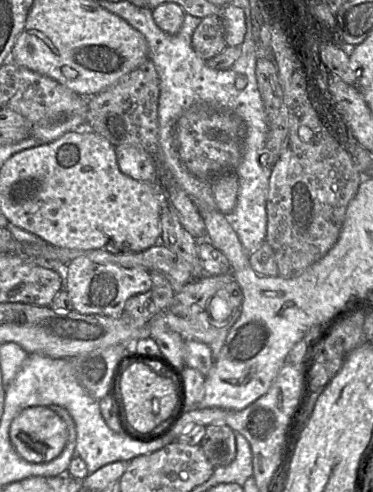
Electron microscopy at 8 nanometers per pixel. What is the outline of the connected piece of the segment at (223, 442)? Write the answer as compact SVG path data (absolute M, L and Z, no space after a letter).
M225 424L206 426L205 434L199 445L214 467L229 465L236 456L233 430Z

